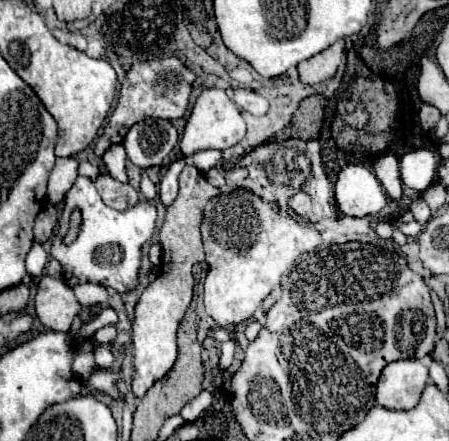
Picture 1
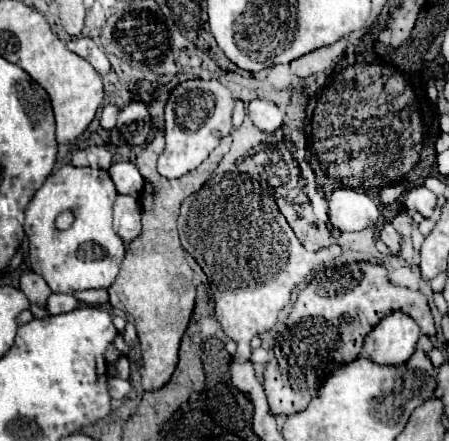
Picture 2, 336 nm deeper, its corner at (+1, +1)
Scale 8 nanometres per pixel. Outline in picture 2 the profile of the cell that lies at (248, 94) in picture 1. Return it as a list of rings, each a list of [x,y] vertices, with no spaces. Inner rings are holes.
[[[255,98],[249,102],[249,116],[255,122],[255,126],[263,132],[275,132],[283,122],[285,112],[271,100]]]

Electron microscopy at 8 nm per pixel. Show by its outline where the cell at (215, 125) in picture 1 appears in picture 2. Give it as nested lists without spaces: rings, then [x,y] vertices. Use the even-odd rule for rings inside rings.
[[[187,80],[181,82],[169,96],[165,108],[165,150],[159,154],[157,172],[163,178],[181,178],[195,170],[219,142],[231,134],[233,96],[219,80]],[[195,124],[195,128],[191,128]]]

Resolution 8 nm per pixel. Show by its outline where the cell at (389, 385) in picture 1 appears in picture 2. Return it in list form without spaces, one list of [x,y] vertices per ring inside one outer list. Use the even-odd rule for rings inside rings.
[[[395,312],[383,318],[377,328],[367,334],[361,356],[367,356],[381,366],[405,364],[415,352],[419,334],[421,330],[415,320],[403,312]]]

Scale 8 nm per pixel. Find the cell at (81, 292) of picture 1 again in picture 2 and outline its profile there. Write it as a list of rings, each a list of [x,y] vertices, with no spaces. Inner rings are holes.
[[[99,288],[99,290],[83,290],[83,292],[75,292],[75,298],[79,302],[85,302],[89,306],[103,306],[109,302],[109,292]]]

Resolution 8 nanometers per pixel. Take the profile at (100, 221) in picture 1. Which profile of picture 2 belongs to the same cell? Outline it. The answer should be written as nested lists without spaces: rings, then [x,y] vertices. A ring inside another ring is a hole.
[[[71,164],[51,174],[35,192],[35,198],[25,210],[23,225],[29,236],[29,262],[33,272],[43,276],[53,292],[73,294],[89,288],[109,288],[113,284],[125,256],[125,242],[113,230],[115,196],[117,190],[107,170],[77,168]],[[65,210],[71,210],[75,220],[69,230],[57,230],[55,220]]]

